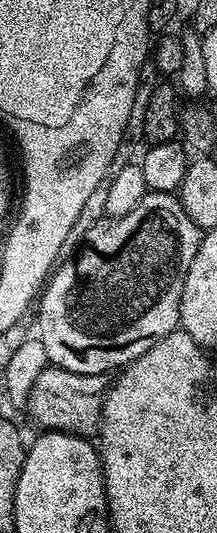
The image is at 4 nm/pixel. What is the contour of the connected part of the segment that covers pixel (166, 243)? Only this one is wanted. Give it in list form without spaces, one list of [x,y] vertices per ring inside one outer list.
[[[150,194],[142,200],[139,207],[128,214],[124,214],[123,217],[118,219],[101,218],[102,220],[96,221],[87,230],[86,241],[83,242],[82,249],[71,260],[63,259],[60,266],[55,267],[50,279],[46,281],[40,293],[40,299],[36,304],[36,309],[38,308],[38,328],[40,330],[38,332],[46,351],[46,359],[53,367],[72,370],[76,374],[110,374],[132,363],[136,358],[140,358],[140,354],[144,354],[149,350],[151,342],[167,336],[169,332],[175,331],[179,327],[182,287],[185,284],[189,264],[198,249],[200,229],[197,224],[192,222],[192,218],[188,218],[188,214],[181,204],[177,202],[169,204],[166,200],[169,199]]]

